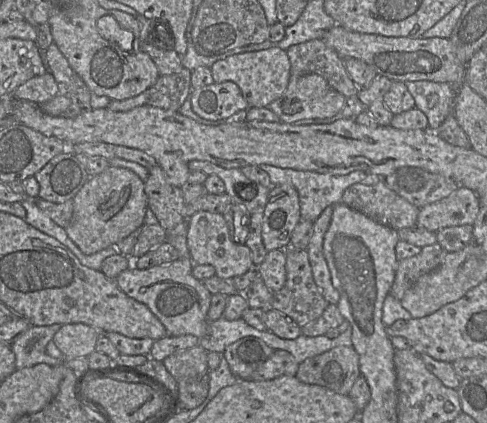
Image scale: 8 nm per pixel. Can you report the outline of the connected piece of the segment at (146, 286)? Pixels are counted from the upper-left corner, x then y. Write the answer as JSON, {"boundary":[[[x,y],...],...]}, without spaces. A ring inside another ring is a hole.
{"boundary":[[[178,258],[177,260],[171,262],[171,263],[166,263],[166,264],[161,264],[158,266],[153,266],[147,269],[138,269],[135,266],[132,266],[132,259],[131,259],[131,267],[128,269],[124,270],[121,272],[117,278],[115,279],[116,284],[118,287],[130,298],[133,298],[134,300],[146,305],[151,312],[161,321],[161,323],[164,325],[167,335],[172,335],[172,336],[178,336],[178,335],[185,335],[185,334],[191,334],[196,336],[197,338],[202,338],[208,333],[208,325],[209,325],[209,320],[207,317],[207,313],[210,307],[211,303],[211,297],[212,294],[205,288],[203,283],[196,279],[193,274],[192,274],[192,269],[193,269],[194,263],[191,258]]]}

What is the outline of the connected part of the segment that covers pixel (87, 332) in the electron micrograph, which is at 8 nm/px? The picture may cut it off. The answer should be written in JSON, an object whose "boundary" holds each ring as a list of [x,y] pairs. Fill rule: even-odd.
{"boundary":[[[64,324],[53,337],[53,343],[63,354],[63,361],[87,358],[93,353],[101,333],[96,328],[83,324]]]}

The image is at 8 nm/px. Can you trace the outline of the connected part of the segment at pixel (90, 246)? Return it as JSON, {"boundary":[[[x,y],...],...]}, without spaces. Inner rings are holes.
{"boundary":[[[109,166],[102,173],[90,177],[73,198],[73,215],[70,224],[65,229],[70,239],[84,254],[92,255],[117,244],[144,225],[147,208],[144,181],[130,169]]]}

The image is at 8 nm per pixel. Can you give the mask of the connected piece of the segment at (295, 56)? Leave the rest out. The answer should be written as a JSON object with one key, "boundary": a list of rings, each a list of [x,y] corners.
{"boundary":[[[322,39],[296,44],[286,51],[292,75],[318,74],[346,98],[358,95],[360,88],[349,76],[343,59]]]}

